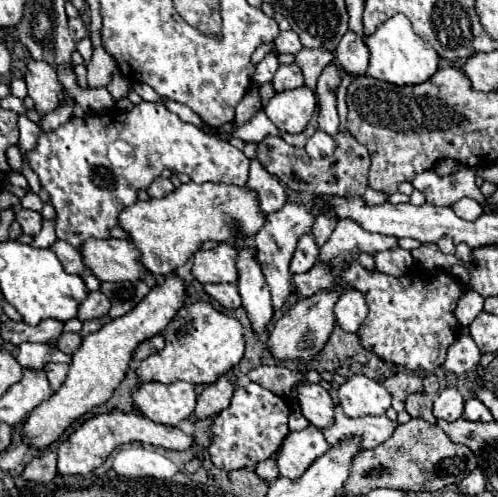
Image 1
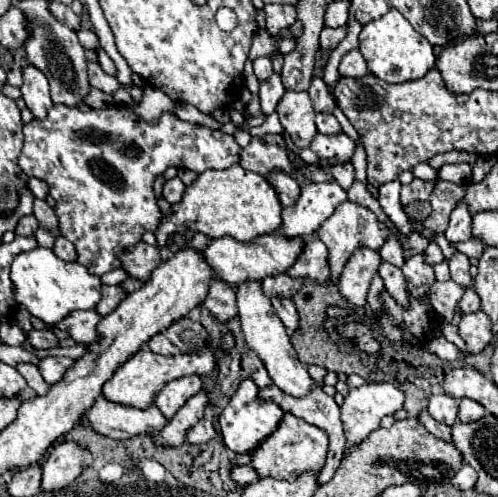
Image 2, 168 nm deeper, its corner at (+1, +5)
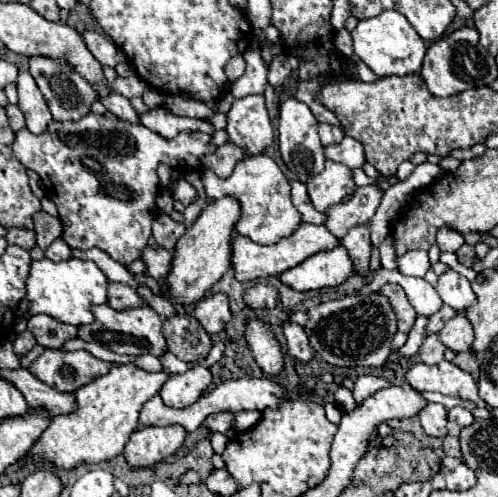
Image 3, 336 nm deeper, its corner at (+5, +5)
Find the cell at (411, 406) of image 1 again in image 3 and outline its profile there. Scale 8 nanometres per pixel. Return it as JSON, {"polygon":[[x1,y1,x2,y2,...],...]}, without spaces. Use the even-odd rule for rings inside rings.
{"polygon":[[446,435,444,437,444,447,442,451,450,457,458,457,462,459,462,451,460,451,460,443,458,443,458,437,452,437,452,435]]}

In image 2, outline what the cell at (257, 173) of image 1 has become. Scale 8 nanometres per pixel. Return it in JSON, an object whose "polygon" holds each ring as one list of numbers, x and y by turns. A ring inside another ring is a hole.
{"polygon":[[276,171,276,173,266,175,266,179,268,179,268,183,276,189,278,199,280,199,282,205,294,205,294,203,296,203,298,195,300,195,300,185,296,183,294,177]]}

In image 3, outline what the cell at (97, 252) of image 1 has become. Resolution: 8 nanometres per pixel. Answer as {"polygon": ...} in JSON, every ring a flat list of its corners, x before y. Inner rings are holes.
{"polygon":[[146,247,142,259,146,261,148,265,148,273,154,277,154,279,164,279,168,277,170,273,170,267,172,267,172,251,164,249,164,247]]}

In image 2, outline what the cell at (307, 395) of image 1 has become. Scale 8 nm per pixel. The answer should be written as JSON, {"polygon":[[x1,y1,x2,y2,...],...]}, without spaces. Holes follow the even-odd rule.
{"polygon":[[250,279,250,281,242,283,242,285,238,285,236,287,236,297,238,297,238,317,240,317,240,323,242,323,246,343,264,361,274,385,280,387,282,391,286,391,288,395,294,395,294,397,308,395,316,387,316,381,308,375,306,365,302,365,298,361,296,351,290,345,290,337,286,333,286,327,278,319,270,299,264,295,262,283]]}

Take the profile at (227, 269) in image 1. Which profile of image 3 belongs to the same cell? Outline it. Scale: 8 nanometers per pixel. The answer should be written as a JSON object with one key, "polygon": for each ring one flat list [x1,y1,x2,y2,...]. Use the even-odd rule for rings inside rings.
{"polygon":[[302,223,290,237,284,237,276,241,274,245,260,245,254,243,252,239,246,237,234,237,232,241,232,267,236,271,238,281,250,281,250,279,260,279,260,277,270,277,270,275,280,275,310,255,316,255,318,251,330,251,340,245,340,239,334,239,330,231,324,225,312,225,312,223]]}

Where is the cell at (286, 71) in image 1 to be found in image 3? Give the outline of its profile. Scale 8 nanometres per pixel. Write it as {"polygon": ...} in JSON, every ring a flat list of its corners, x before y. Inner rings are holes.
{"polygon":[[264,95,234,99,226,113,226,133,230,143,244,149,246,155,262,153,274,139,274,129,264,105]]}

